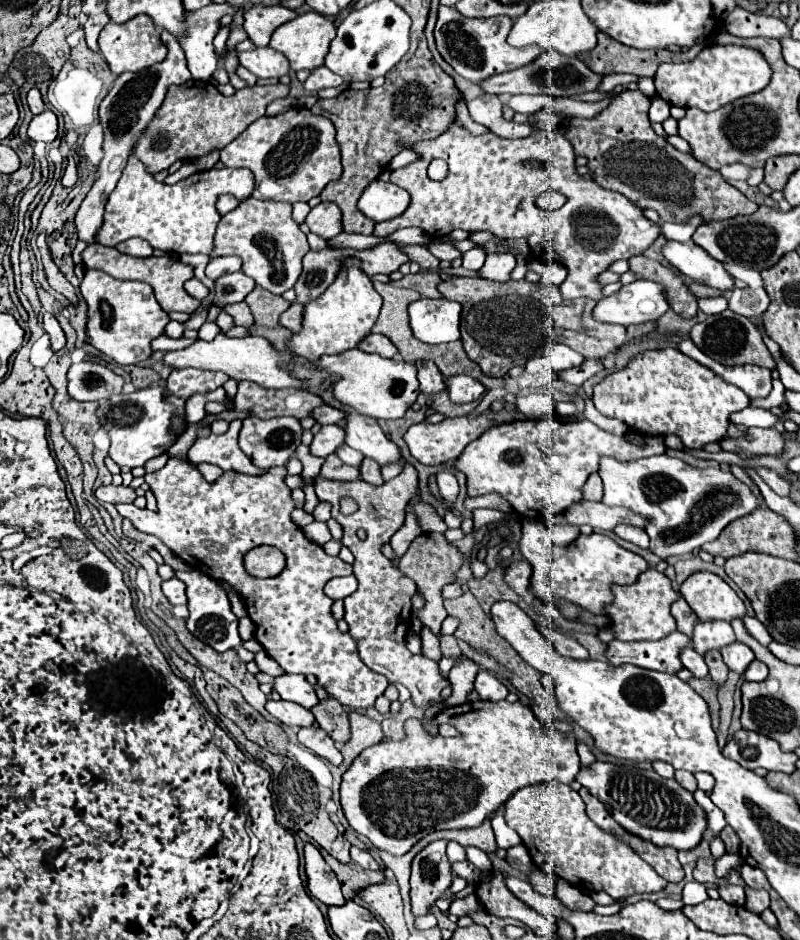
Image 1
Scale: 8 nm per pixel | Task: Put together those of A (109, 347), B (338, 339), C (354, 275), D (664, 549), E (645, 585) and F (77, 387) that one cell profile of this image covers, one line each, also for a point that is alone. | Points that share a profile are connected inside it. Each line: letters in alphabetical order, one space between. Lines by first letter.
A
B C
D
E
F

